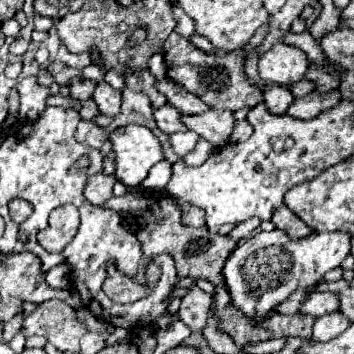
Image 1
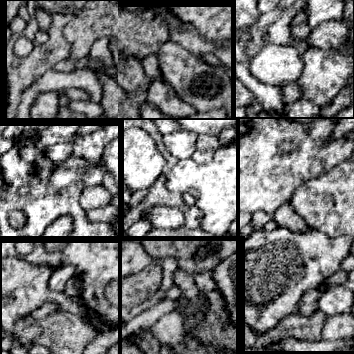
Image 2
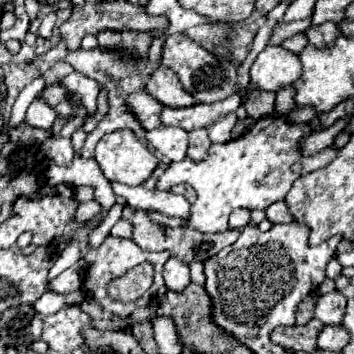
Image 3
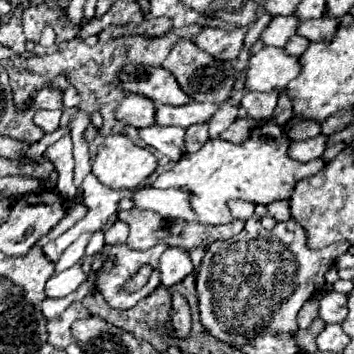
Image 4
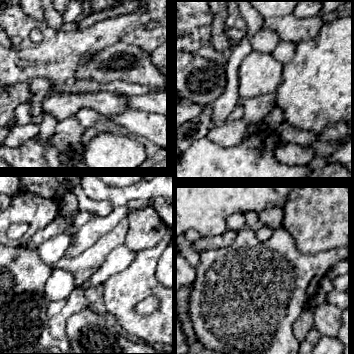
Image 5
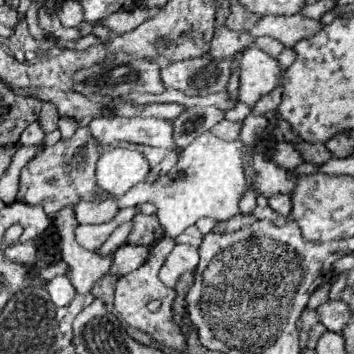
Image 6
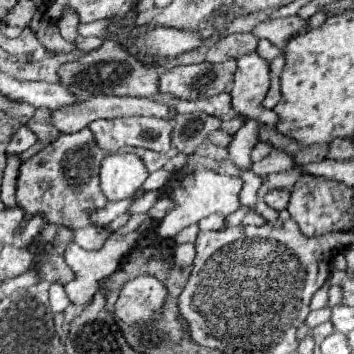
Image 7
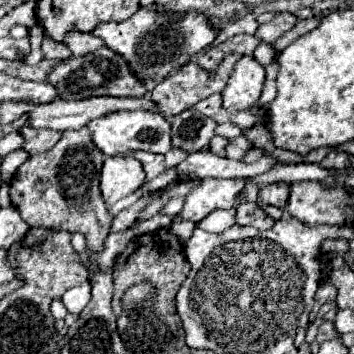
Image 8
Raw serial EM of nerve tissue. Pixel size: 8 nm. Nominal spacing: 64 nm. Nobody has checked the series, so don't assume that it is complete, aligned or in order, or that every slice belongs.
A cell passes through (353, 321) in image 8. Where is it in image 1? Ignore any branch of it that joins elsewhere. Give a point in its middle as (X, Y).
(318, 304)

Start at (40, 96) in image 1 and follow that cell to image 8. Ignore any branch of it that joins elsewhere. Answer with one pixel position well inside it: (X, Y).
(14, 142)

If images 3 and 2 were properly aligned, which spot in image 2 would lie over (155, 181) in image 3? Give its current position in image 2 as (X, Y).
(164, 184)

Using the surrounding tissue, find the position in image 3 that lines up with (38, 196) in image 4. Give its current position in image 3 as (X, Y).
(40, 195)

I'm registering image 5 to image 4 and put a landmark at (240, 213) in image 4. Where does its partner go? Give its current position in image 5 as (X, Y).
(230, 227)

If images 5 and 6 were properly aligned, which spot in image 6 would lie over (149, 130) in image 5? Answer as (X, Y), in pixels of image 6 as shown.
(155, 137)

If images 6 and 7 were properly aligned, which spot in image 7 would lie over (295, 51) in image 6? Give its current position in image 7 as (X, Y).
(292, 50)

